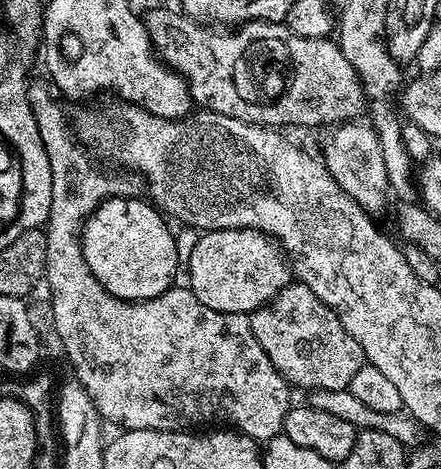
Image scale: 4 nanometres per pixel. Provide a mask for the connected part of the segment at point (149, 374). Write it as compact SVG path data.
M28 82L27 97L29 109L32 110L33 117L36 118L37 129L40 130L41 141L44 142L45 153L48 154L49 166L52 169L52 209L49 210L48 219L45 224L47 232L47 244L45 245L45 265L47 266L47 274L45 276L46 286L51 286L51 319L55 322L55 335L59 338L59 343L63 346L63 351L67 354L67 359L71 362L74 378L78 379L79 384L89 393L89 397L93 401L93 405L97 405L100 416L108 424L124 423L122 426L129 431L187 431L188 429L203 429L206 423L215 423L211 425L222 425L227 429L234 429L241 435L247 435L256 441L266 441L275 435L283 434L283 422L287 416L287 410L293 405L293 388L288 383L287 378L275 368L273 361L269 361L269 353L265 353L265 349L261 349L261 341L257 341L257 337L253 337L253 329L251 328L251 320L241 313L221 313L217 309L209 309L209 305L201 305L201 301L197 301L197 297L186 286L172 286L171 290L161 293L152 299L118 299L116 295L110 295L101 285L101 281L97 281L97 277L89 269L89 265L83 256L83 245L81 236L83 234L83 224L87 222L87 218L99 208L100 203L104 203L106 199L130 199L138 196L144 190L145 183L140 176L131 173L118 173L114 175L111 171L102 171L89 156L83 152L84 144L71 136L71 127L67 124L67 119L63 116L62 107L55 101L57 95L54 90L46 82L35 83Z

